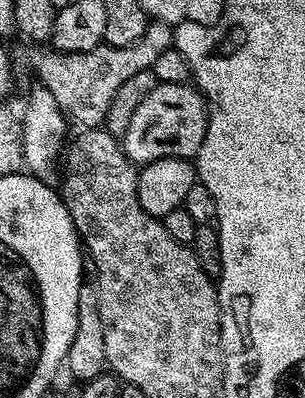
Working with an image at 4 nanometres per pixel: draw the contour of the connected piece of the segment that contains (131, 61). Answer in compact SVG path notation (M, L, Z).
M150 22L137 43L126 47L111 47L102 45L90 51L64 53L56 49L48 49L37 60L33 67L41 78L44 90L62 114L73 119L85 129L97 129L104 124L107 109L111 109L111 101L115 93L119 93L123 81L135 77L135 73L150 70L164 50L174 46L174 28L168 23Z

